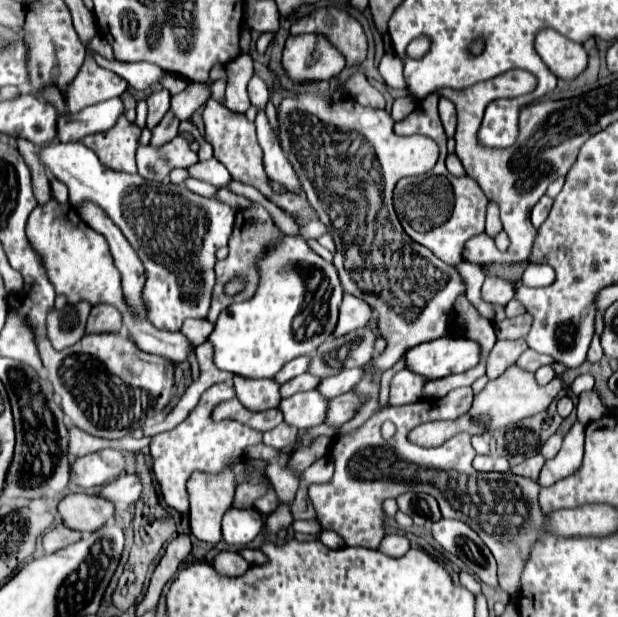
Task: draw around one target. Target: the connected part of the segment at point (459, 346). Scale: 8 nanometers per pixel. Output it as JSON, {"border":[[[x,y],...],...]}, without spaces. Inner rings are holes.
{"border":[[[444,335],[442,339],[420,343],[404,353],[406,369],[426,379],[442,379],[464,373],[478,363],[478,345],[474,341]]]}

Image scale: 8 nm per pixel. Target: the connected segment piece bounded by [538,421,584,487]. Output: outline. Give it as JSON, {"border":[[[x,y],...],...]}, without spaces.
{"border":[[[576,421],[570,427],[570,431],[564,435],[560,453],[554,459],[544,463],[540,477],[538,477],[538,485],[550,487],[556,481],[574,473],[582,463],[582,453],[584,453],[584,425],[580,425],[580,421]]]}

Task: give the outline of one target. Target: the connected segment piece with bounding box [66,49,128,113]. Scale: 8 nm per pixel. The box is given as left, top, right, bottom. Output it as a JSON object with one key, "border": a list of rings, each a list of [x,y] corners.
{"border":[[[88,49],[86,53],[86,61],[80,69],[80,73],[76,75],[76,79],[68,85],[66,91],[66,105],[70,113],[78,113],[80,109],[112,99],[112,97],[120,97],[124,91],[128,89],[128,83],[118,77],[116,73],[102,69],[94,59],[92,59],[92,51]]]}

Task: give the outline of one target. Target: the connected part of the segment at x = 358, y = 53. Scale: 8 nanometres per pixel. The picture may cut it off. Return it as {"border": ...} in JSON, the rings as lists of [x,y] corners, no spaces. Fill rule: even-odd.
{"border":[[[336,7],[316,9],[310,17],[294,21],[292,35],[324,35],[346,59],[346,67],[356,67],[366,59],[366,35],[358,21]]]}

